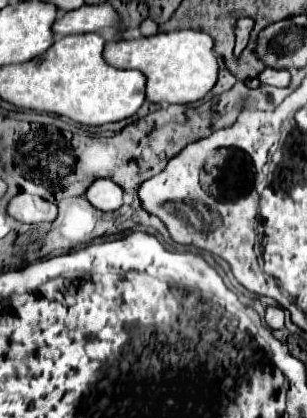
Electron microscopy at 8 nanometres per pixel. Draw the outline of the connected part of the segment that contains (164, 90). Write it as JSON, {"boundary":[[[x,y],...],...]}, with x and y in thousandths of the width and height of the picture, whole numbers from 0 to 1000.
{"boundary":[[[476,45],[459,57],[466,86],[453,93],[394,93],[342,103],[342,146],[388,165],[446,165],[472,179],[472,237],[492,246],[635,246],[655,242],[687,208],[707,199],[707,136],[694,127],[694,93],[674,89],[655,74],[603,69],[603,74],[564,74],[564,79],[508,79],[511,62],[495,45]]]}

